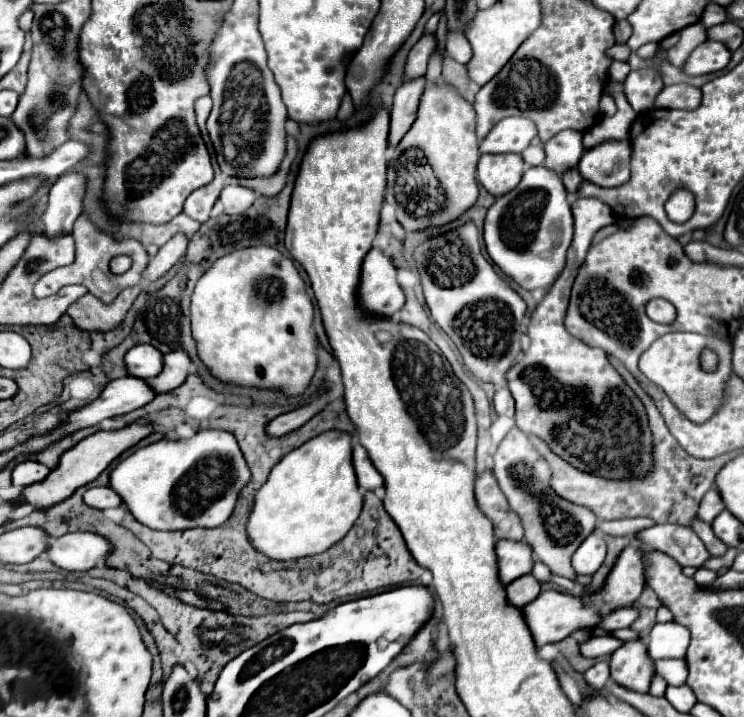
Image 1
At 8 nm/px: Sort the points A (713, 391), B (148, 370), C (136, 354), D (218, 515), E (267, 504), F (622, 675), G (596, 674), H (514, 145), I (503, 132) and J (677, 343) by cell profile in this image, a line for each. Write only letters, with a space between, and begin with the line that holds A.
A J
B C
D
E
F
G
H I

